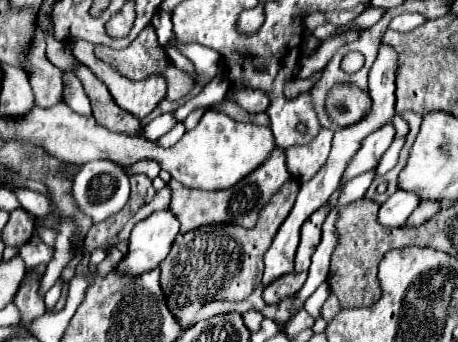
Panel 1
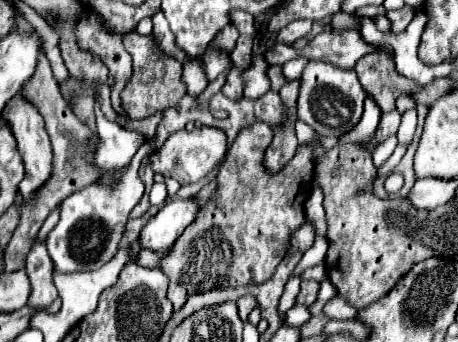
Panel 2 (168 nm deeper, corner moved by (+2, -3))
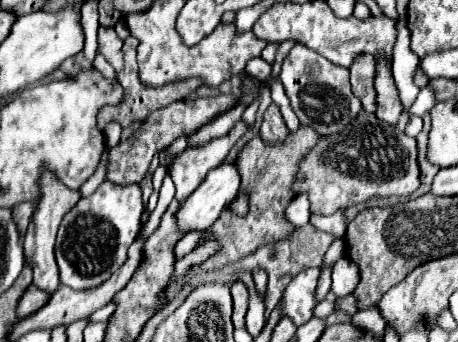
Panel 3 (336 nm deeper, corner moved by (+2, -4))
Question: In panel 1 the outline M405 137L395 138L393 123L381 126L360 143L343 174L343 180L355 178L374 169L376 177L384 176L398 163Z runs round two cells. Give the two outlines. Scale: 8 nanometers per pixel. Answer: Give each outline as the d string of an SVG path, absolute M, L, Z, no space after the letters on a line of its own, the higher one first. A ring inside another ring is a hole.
M393 123L385 124L385 126L381 126L375 132L371 132L369 136L366 136L360 143L360 149L354 153L353 159L350 159L345 168L343 180L355 178L355 176L375 169L394 139Z
M405 137L395 138L394 141L392 141L392 145L390 145L388 150L384 152L381 160L379 160L378 165L374 169L376 177L384 176L388 170L390 171L396 167L401 148L404 147L404 143Z

